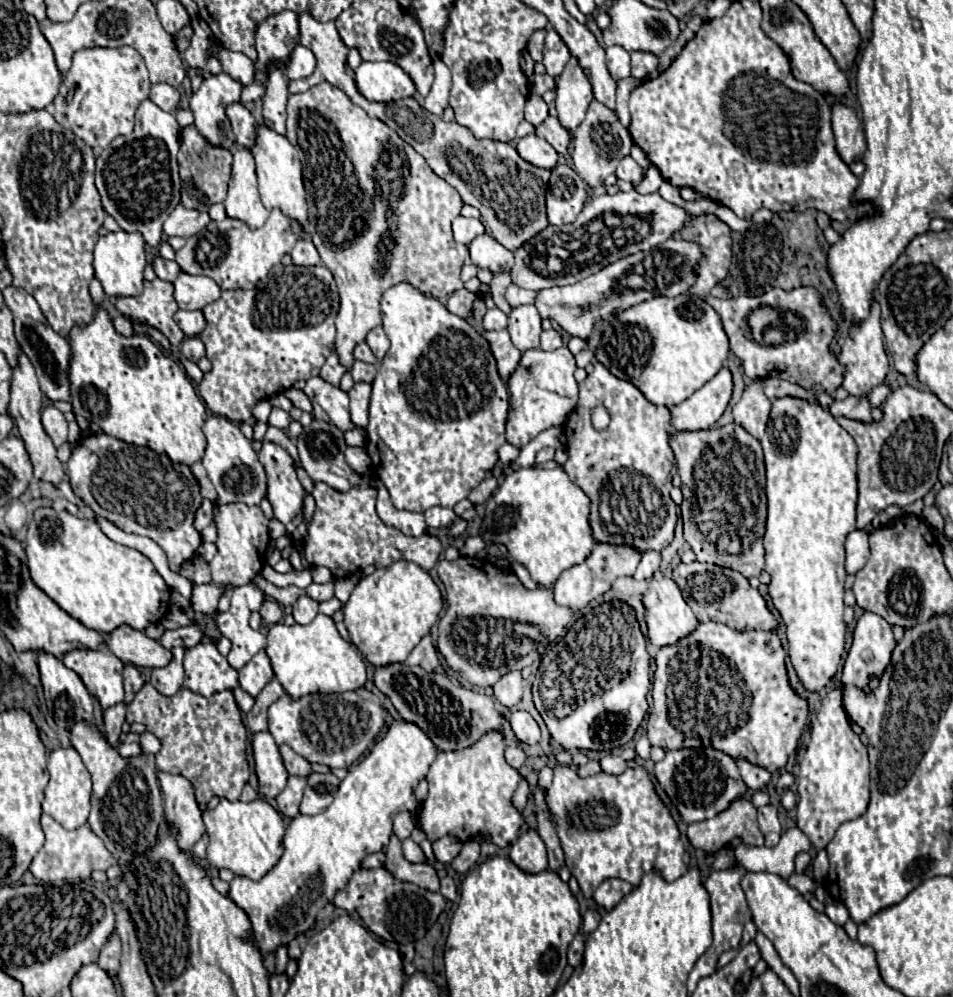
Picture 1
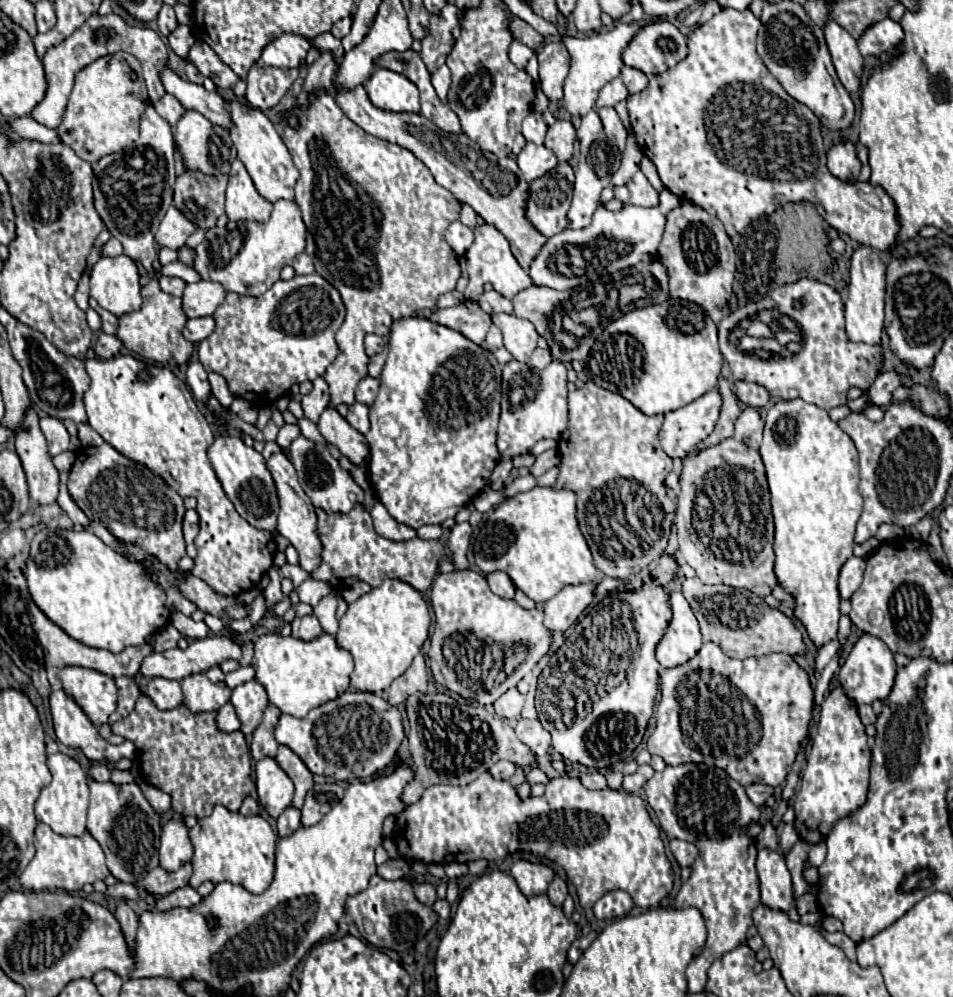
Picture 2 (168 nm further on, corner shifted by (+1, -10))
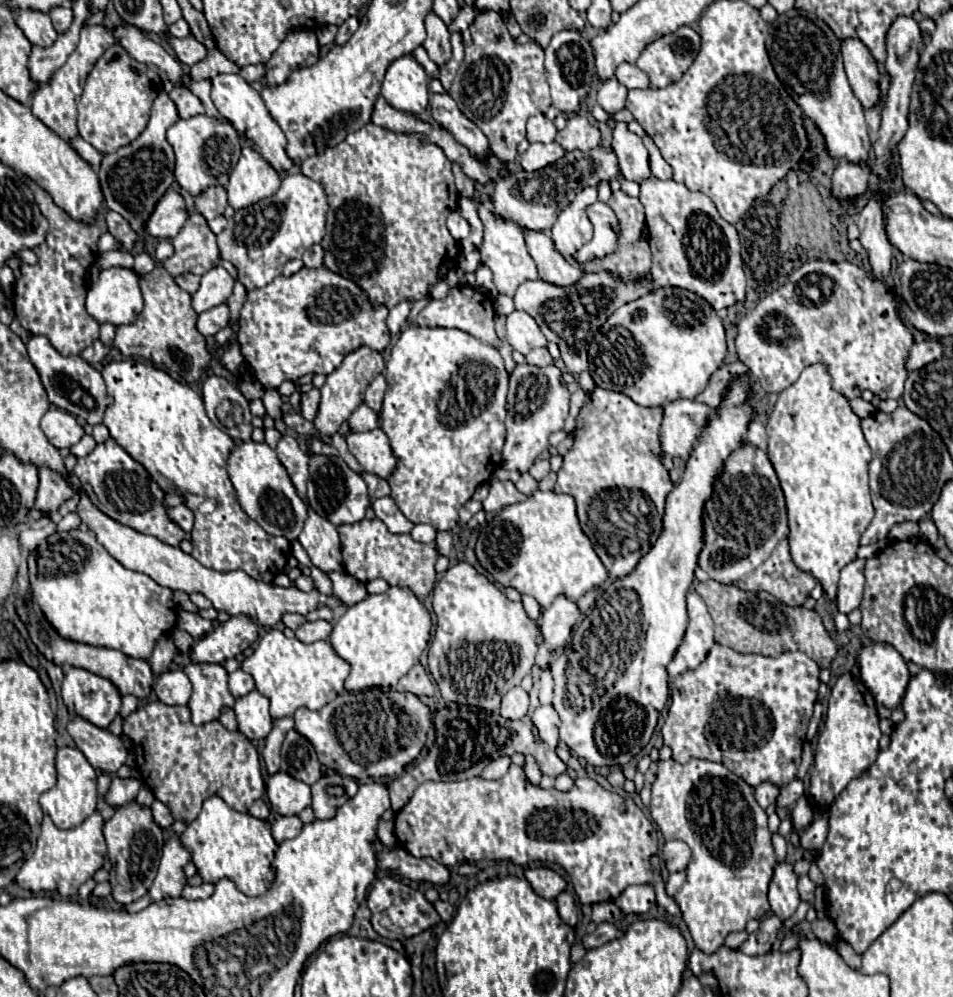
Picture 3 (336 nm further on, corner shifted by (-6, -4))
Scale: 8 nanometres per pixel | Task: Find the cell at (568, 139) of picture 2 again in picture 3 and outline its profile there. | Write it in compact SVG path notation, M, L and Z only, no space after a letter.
M575 114L575 116L571 116L571 118L567 120L567 126L557 132L557 138L555 138L555 140L557 140L567 152L571 152L571 150L587 152L587 150L599 146L601 132L599 132L599 128L591 126L587 118Z

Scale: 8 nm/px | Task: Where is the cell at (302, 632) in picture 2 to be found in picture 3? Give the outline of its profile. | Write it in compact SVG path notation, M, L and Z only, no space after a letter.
M315 620L315 622L305 622L301 624L301 628L295 630L295 636L305 642L305 644L311 644L311 642L317 642L317 640L329 640L331 636L331 624L327 620Z

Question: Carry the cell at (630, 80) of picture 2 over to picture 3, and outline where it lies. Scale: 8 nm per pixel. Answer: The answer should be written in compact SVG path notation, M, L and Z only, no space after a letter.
M621 64L615 72L615 78L627 88L649 88L649 76L633 64Z

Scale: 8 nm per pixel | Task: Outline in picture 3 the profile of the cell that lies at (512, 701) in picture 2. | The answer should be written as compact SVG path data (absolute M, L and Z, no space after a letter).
M521 686L511 688L501 700L501 716L511 720L525 718L527 708L529 708L529 694Z

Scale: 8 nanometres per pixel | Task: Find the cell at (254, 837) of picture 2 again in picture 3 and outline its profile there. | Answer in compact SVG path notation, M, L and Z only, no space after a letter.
M219 796L205 800L201 814L181 834L181 842L191 850L191 860L203 882L215 884L221 878L231 878L241 892L259 896L265 894L275 880L273 858L277 852L277 842L271 836L269 822L229 808Z

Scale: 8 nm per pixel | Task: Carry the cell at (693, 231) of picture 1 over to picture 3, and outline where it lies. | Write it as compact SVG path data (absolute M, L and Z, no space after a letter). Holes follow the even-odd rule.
M649 176L641 182L639 200L645 206L649 246L653 252L651 276L657 286L677 286L695 292L715 310L745 302L745 272L739 254L739 234L727 220L721 218L715 204L705 194L691 192L685 184L675 180L663 182ZM707 226L709 236L705 236Z

